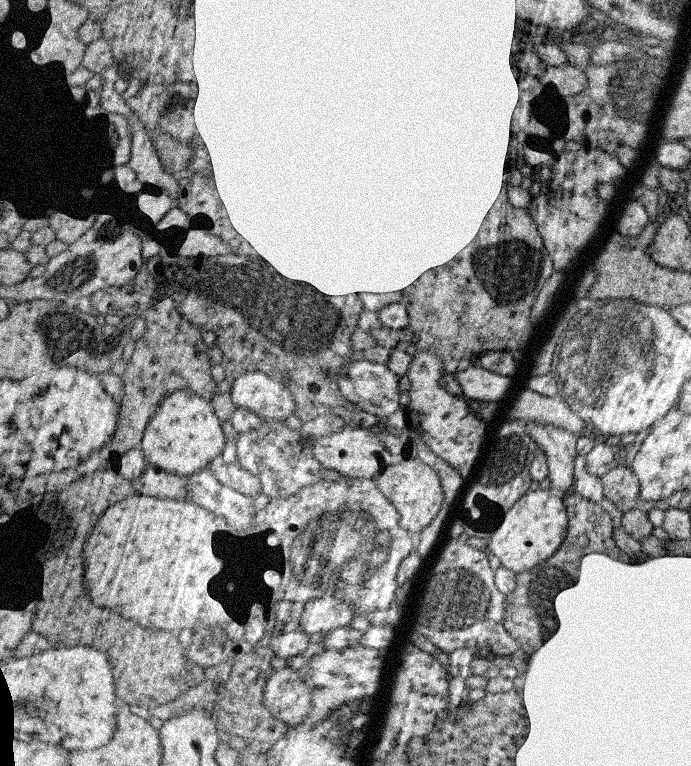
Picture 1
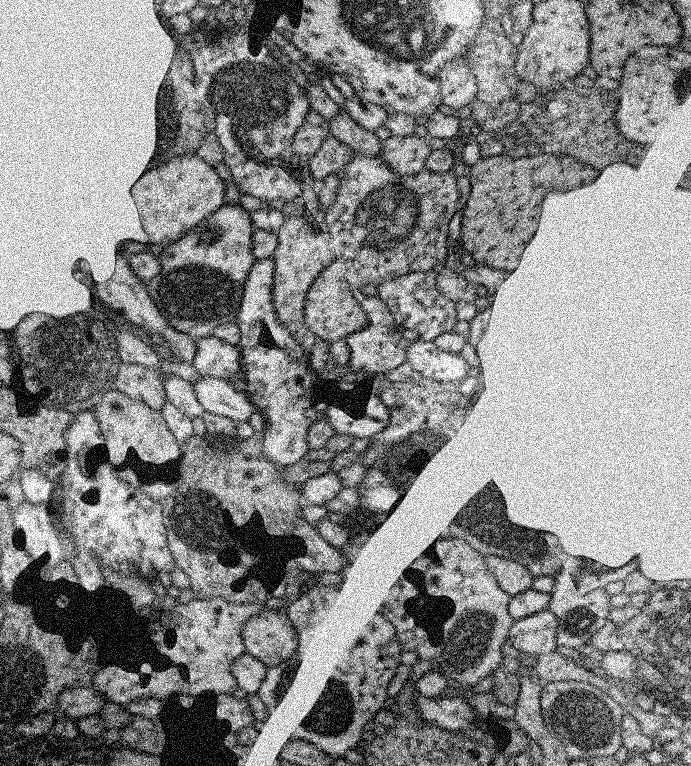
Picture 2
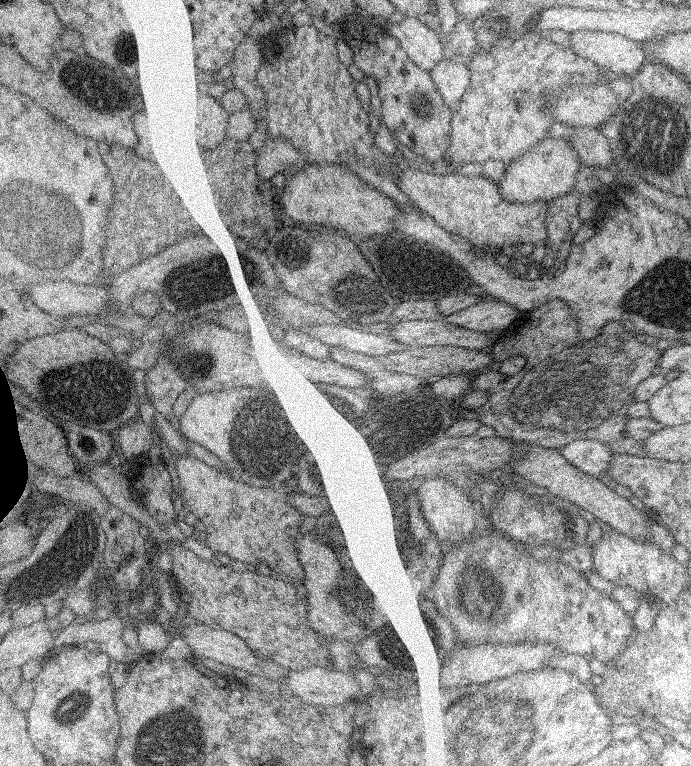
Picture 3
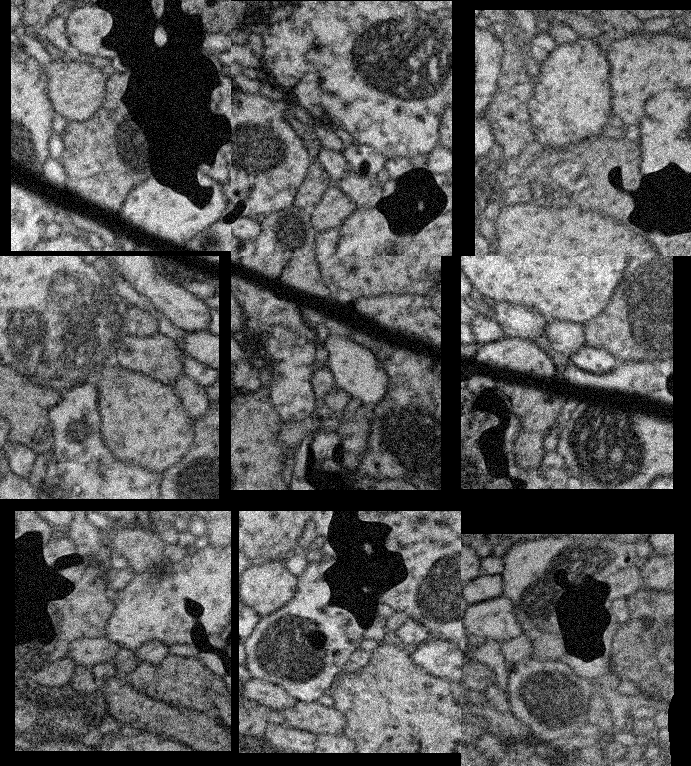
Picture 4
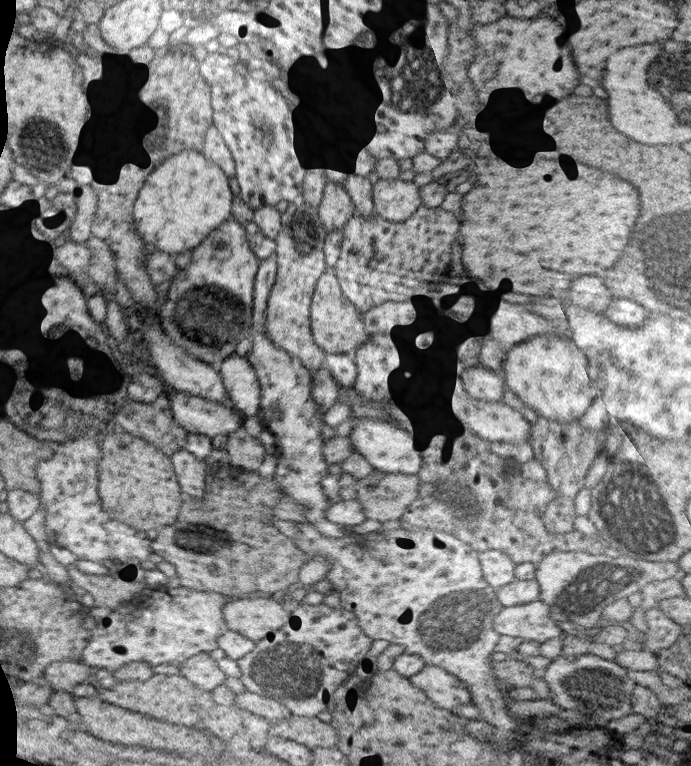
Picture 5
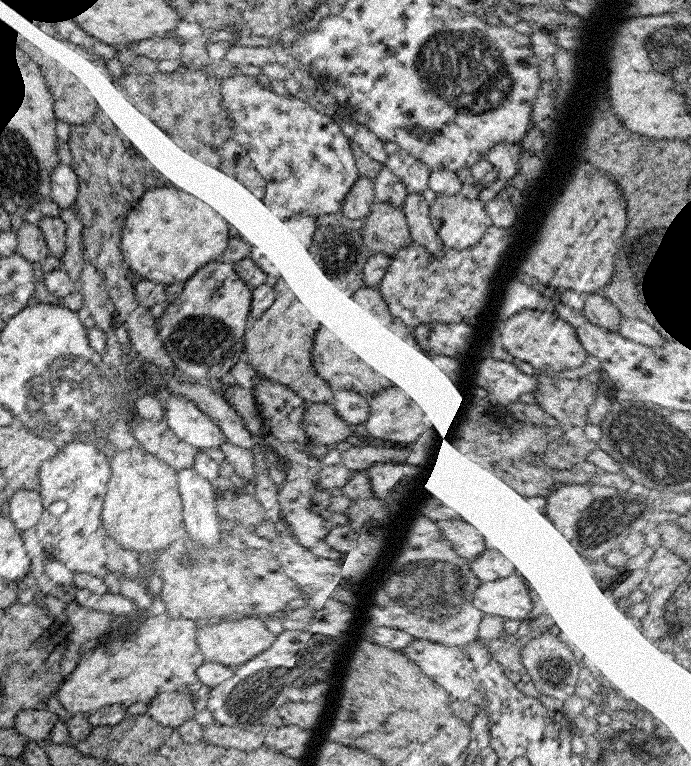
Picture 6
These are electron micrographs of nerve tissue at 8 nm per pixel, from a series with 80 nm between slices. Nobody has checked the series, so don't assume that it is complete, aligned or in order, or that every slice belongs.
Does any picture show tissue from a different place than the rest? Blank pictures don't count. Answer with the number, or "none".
3

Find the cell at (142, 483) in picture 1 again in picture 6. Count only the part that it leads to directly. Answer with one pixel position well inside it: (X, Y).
(600, 311)

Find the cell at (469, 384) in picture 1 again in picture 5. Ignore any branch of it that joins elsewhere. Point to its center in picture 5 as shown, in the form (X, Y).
(200, 417)

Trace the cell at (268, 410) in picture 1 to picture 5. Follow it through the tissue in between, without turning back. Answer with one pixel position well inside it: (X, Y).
(500, 423)

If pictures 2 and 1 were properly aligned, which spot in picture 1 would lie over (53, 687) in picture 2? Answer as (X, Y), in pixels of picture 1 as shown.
(598, 91)

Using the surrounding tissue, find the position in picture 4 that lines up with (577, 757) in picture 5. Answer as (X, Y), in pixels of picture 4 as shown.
(536, 765)

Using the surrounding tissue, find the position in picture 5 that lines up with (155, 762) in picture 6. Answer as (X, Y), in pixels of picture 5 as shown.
(180, 716)

